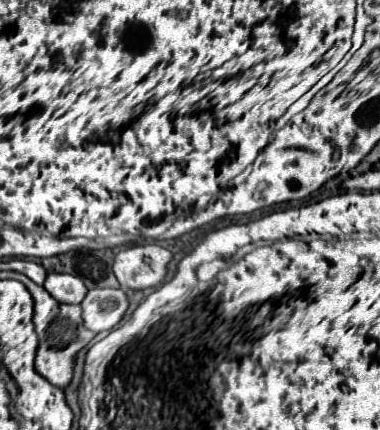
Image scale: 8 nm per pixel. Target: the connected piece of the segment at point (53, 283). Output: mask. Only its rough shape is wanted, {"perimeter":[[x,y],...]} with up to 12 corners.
{"perimeter":[[49,272],[43,286],[57,302],[81,304],[83,280]]}

